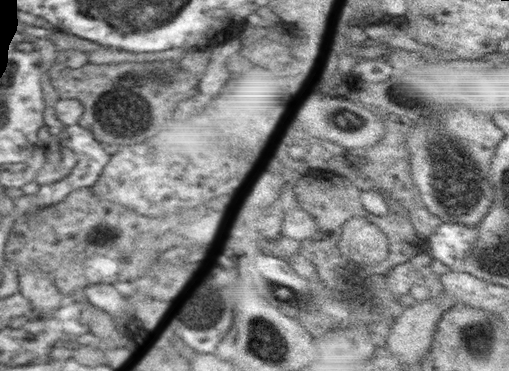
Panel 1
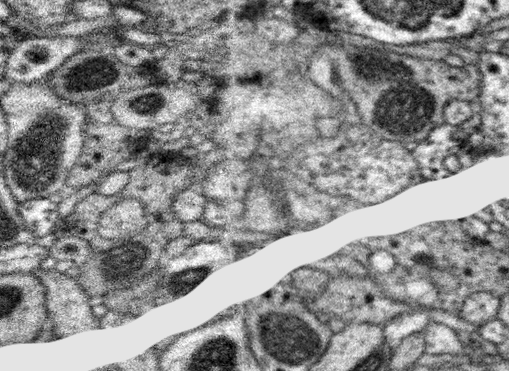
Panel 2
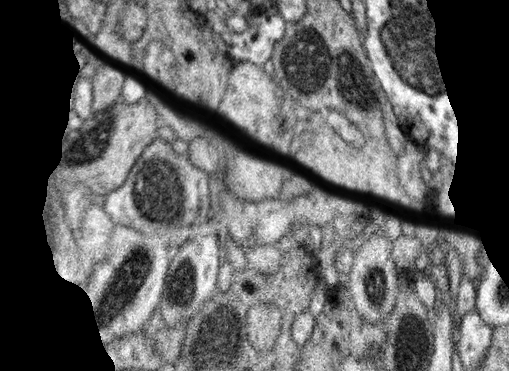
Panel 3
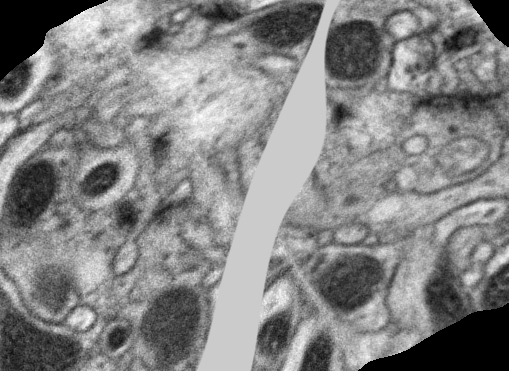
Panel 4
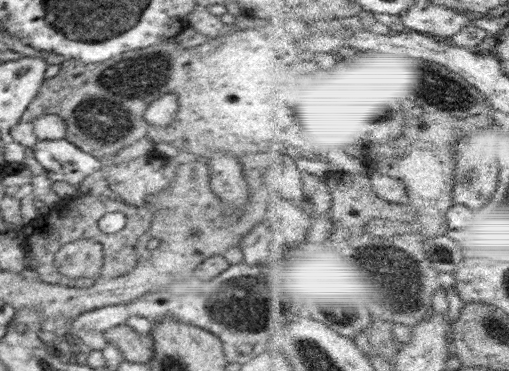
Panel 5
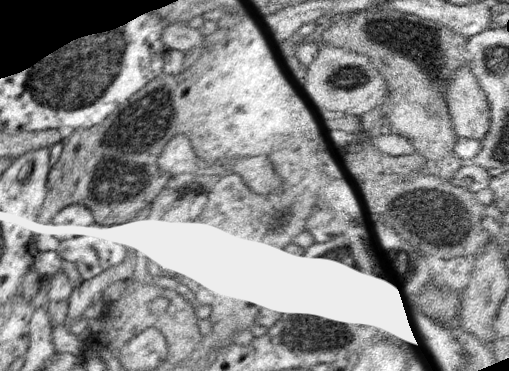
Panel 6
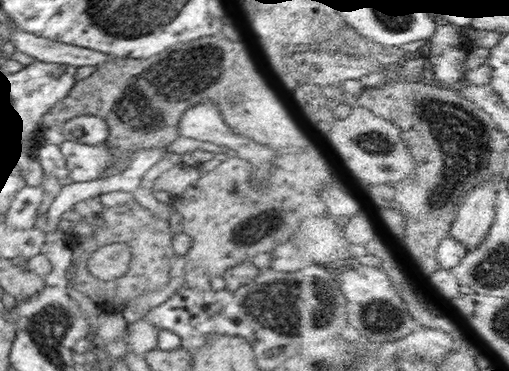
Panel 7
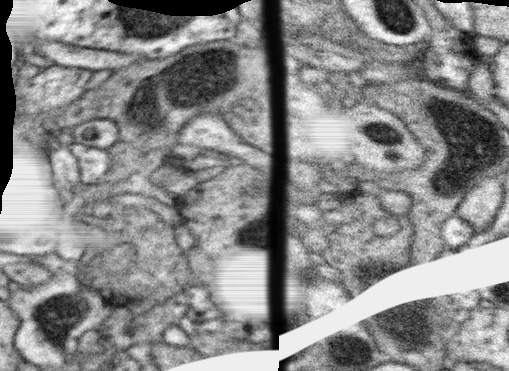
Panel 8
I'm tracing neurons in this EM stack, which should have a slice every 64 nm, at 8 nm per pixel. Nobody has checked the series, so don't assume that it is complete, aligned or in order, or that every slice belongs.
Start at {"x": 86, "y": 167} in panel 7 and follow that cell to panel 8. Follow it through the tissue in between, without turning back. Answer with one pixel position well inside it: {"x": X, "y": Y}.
{"x": 93, "y": 164}

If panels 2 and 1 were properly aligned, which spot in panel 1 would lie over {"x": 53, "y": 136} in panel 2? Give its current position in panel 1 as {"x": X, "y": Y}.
{"x": 442, "y": 162}

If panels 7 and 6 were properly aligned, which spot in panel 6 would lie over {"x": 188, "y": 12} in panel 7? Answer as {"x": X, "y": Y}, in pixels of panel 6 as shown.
{"x": 126, "y": 63}

